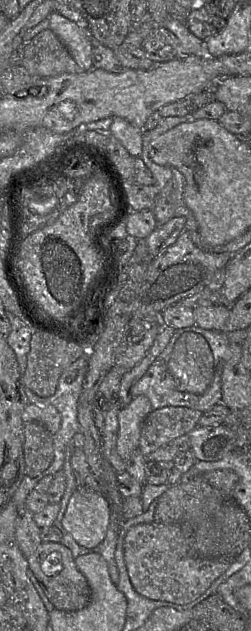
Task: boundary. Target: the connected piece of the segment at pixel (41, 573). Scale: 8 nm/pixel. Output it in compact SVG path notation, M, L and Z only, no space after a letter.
M42 541L35 552L28 557L29 569L43 585L48 599L55 609L79 611L85 608L91 599L91 590L86 577L76 566L71 550L61 542Z

